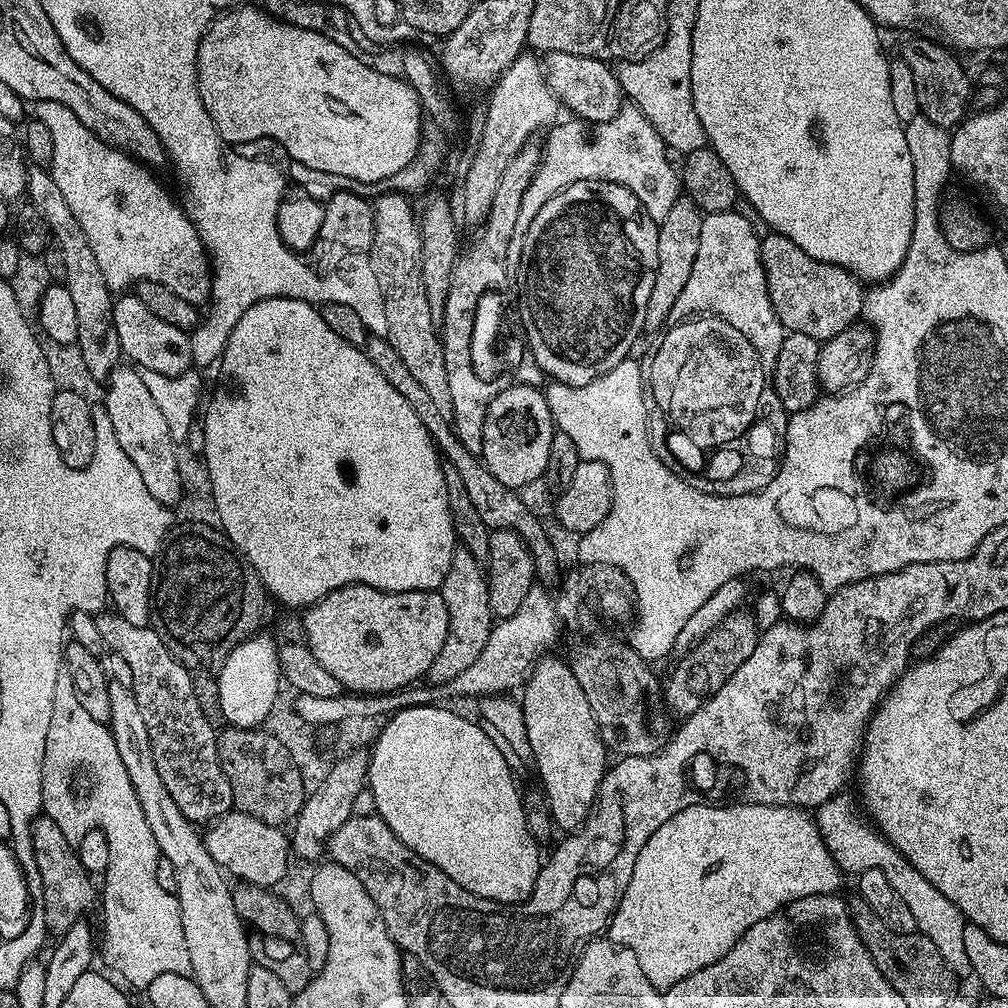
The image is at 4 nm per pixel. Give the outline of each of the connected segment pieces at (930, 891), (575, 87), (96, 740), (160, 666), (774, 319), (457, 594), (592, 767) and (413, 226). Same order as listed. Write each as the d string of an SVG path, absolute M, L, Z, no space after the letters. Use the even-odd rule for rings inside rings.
M844 795L831 796L814 812L816 829L820 831L822 842L834 858L836 865L840 867L841 873L859 874L866 870L882 870L882 874L886 874L890 886L894 886L894 894L898 894L898 898L902 898L902 902L906 902L906 910L910 910L910 914L914 914L916 931L921 936L930 938L930 942L934 942L938 954L942 954L942 962L946 962L946 966L950 966L953 974L960 978L963 978L964 975L967 977L971 973L972 967L970 958L966 954L964 939L962 939L962 930L966 921L958 910L958 906L954 906L954 902L950 902L950 898L946 898L946 894L934 890L934 886L930 886L930 882L926 882L926 878L922 878L922 874L918 874L918 870L914 870L912 863L885 836L881 836L867 819L859 820L856 817L856 808L852 805L851 798Z
M545 51L542 56L542 71L548 89L557 101L569 108L571 115L583 121L604 123L612 120L622 107L620 84L615 71L605 61L595 60L582 54L566 54ZM544 58L544 60L543 60ZM621 100L621 101L620 101Z
M64 670L58 674L58 682L54 682L54 702L50 710L50 726L46 730L42 762L42 808L47 816L56 820L62 834L81 832L84 836L90 828L97 827L103 831L110 846L108 871L102 876L104 960L117 972L115 975L125 985L141 983L144 986L158 974L189 975L192 971L190 950L186 950L186 934L182 934L180 903L176 900L175 891L161 886L156 877L160 851L156 848L154 834L150 834L150 825L146 822L146 814L142 814L142 806L126 774L126 766L122 766L122 754L118 754L118 746L114 746L112 730L107 723L95 721L78 702L75 688Z
M105 610L95 619L105 649L112 656L120 656L126 662L130 687L134 698L138 698L138 710L142 710L142 718L146 722L146 734L150 734L150 746L154 750L154 766L158 766L162 786L166 786L166 790L170 790L170 798L178 802L178 810L182 810L184 817L197 826L207 825L233 811L230 782L222 770L220 759L216 757L217 733L202 714L198 698L194 698L193 673L172 655L155 627L134 626L134 622L126 622L126 618L119 616L115 610Z
M736 211L709 212L703 217L698 258L694 258L690 279L686 286L682 286L682 294L678 294L678 302L674 302L672 307L676 312L684 312L684 316L670 326L694 320L700 313L721 315L727 321L735 321L745 327L748 336L752 336L752 340L756 340L764 350L764 342L783 342L786 329L778 314L774 314L774 306L770 302L758 231L742 213Z
M457 547L454 558L450 558L450 570L438 589L441 598L446 602L448 615L448 637L442 642L442 650L438 650L438 658L430 662L427 683L446 686L462 670L468 669L482 654L486 647L486 638L490 638L494 627L494 617L488 605L488 577L481 561L474 558L467 548Z
M541 655L522 685L526 738L530 742L532 764L540 775L540 784L544 787L553 818L568 828L564 830L576 830L593 811L606 771L606 749L594 710L590 710L590 702L586 702L586 694L582 694L582 686L578 686L578 678L574 678L571 663L552 655Z
M398 192L382 193L371 201L372 214L374 216L374 238L372 245L366 253L374 275L378 278L379 289L382 292L382 302L385 303L386 312L386 339L398 352L411 376L430 394L431 400L438 406L439 413L451 417L452 406L450 387L446 380L445 359L438 335L437 321L430 318L430 302L426 302L426 290L422 286L422 274L420 273L420 225L417 213L412 212L413 201L409 197Z

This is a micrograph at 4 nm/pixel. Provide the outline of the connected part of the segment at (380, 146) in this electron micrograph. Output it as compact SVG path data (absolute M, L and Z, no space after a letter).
M231 12L214 22L204 48L200 48L200 88L204 88L204 104L216 116L220 132L228 140L252 140L252 136L276 136L288 144L292 161L304 163L314 170L328 168L328 174L357 179L364 184L390 178L415 160L421 142L421 128L416 125L416 100L404 84L384 80L368 68L360 68L352 56L344 56L336 44L312 36L312 32L296 32L284 24L264 20L260 12Z

